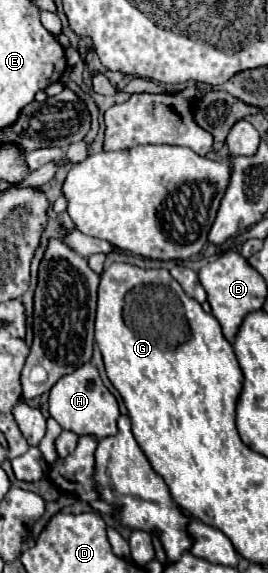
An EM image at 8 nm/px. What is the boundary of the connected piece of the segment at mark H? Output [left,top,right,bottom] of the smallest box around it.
[49,362,119,438]

